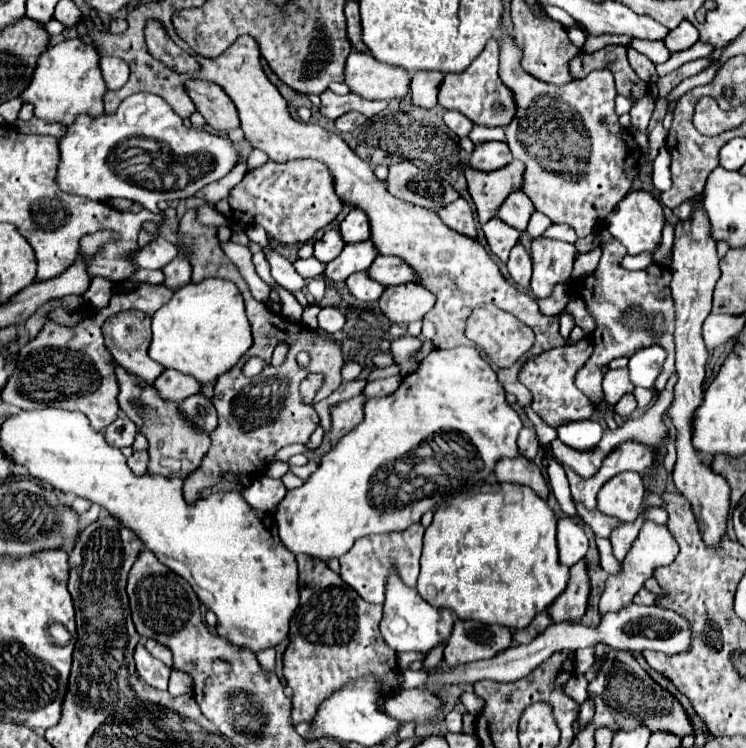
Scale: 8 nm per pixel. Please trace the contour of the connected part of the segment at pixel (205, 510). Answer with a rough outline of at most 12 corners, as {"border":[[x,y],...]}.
{"border":[[17,411],[1,449],[101,505],[257,653],[289,635],[295,555],[237,491],[187,503],[79,411]]}

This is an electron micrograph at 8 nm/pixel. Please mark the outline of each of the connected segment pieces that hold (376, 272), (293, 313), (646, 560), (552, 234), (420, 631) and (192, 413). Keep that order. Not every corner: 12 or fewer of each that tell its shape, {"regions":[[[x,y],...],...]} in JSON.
{"regions":[[[379,255],[371,279],[385,287],[419,281],[401,257]],[[282,289],[281,315],[291,322],[299,322],[303,307],[287,290]],[[641,525],[607,579],[599,611],[629,605],[657,567],[677,557],[677,541],[665,525]],[[549,225],[541,237],[575,243],[569,225]],[[389,577],[381,635],[401,651],[449,639],[453,613]],[[203,393],[187,397],[181,409],[201,431],[217,427],[217,411]]]}

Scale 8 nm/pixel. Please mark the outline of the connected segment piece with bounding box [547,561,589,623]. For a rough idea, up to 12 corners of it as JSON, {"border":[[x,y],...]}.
{"border":[[587,565],[571,567],[565,593],[549,605],[555,623],[577,621],[589,601]]}

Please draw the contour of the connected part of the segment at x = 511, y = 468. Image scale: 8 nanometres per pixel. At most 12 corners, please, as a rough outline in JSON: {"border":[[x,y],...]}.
{"border":[[525,457],[497,461],[499,483],[527,485],[543,499],[549,487]]}

